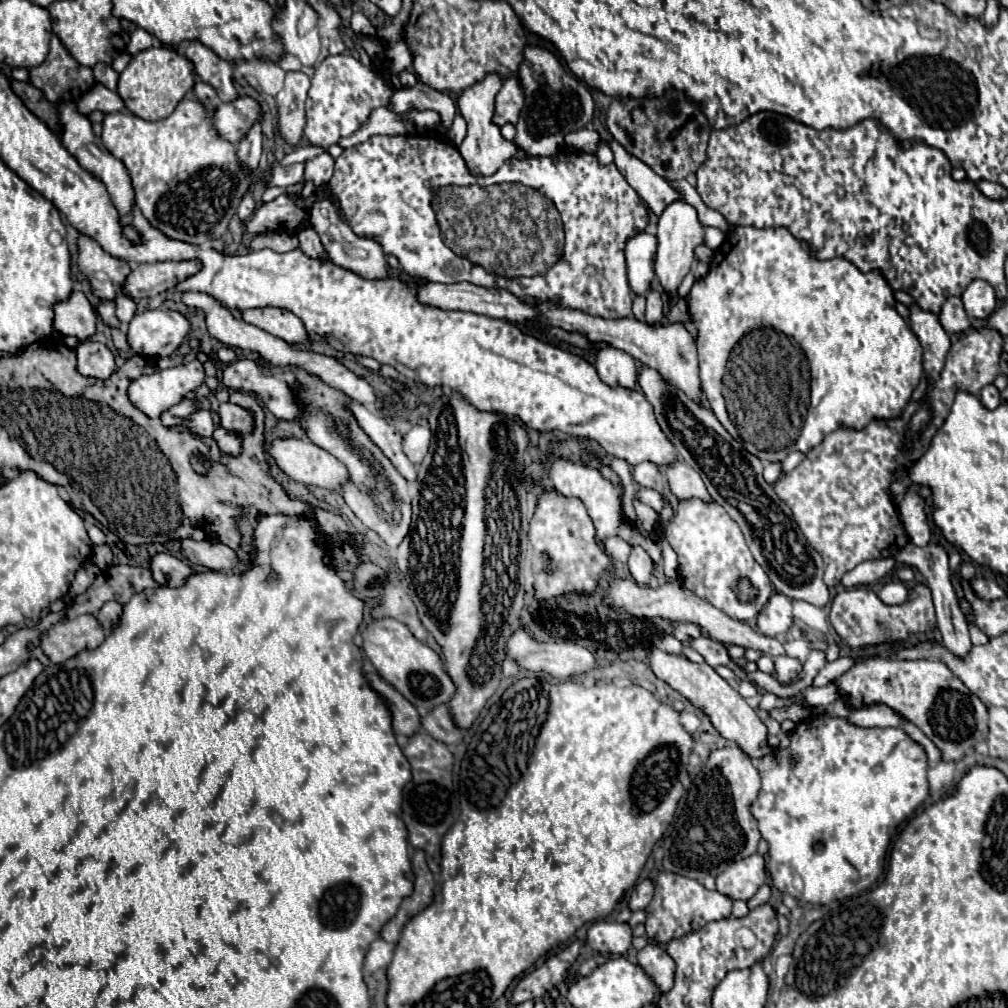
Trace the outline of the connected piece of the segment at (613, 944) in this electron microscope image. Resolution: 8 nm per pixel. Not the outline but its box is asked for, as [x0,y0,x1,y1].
[587,921,633,955]

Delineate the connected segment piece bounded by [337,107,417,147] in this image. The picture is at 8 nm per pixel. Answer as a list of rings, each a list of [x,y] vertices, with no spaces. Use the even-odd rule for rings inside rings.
[[[387,107],[373,109],[365,125],[361,125],[351,137],[339,139],[339,147],[353,147],[361,141],[367,141],[371,135],[413,135],[417,133],[417,127],[409,119],[401,119],[395,113],[391,113]]]

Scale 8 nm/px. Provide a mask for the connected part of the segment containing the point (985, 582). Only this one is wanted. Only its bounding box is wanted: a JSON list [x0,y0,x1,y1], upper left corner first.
[971,579,1005,601]

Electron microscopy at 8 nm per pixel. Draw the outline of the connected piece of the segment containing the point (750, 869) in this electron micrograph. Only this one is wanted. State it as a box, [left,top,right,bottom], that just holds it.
[717,853,765,899]

